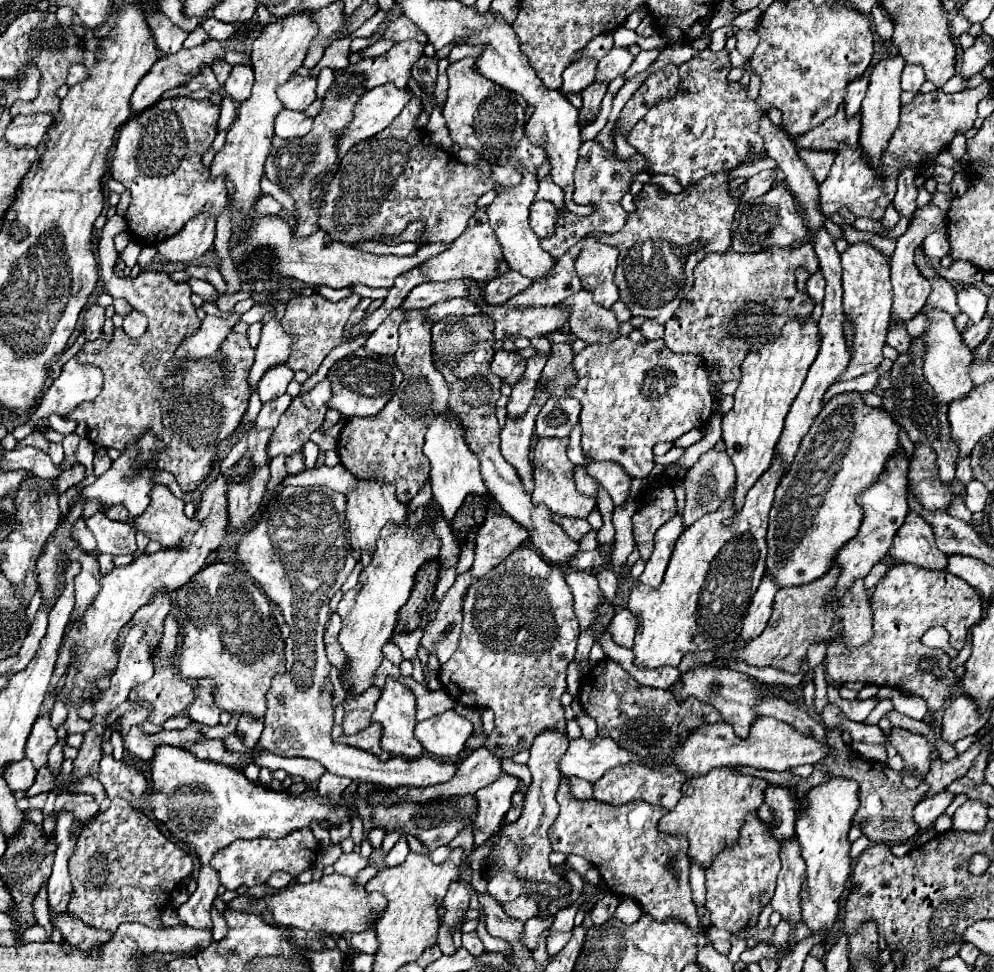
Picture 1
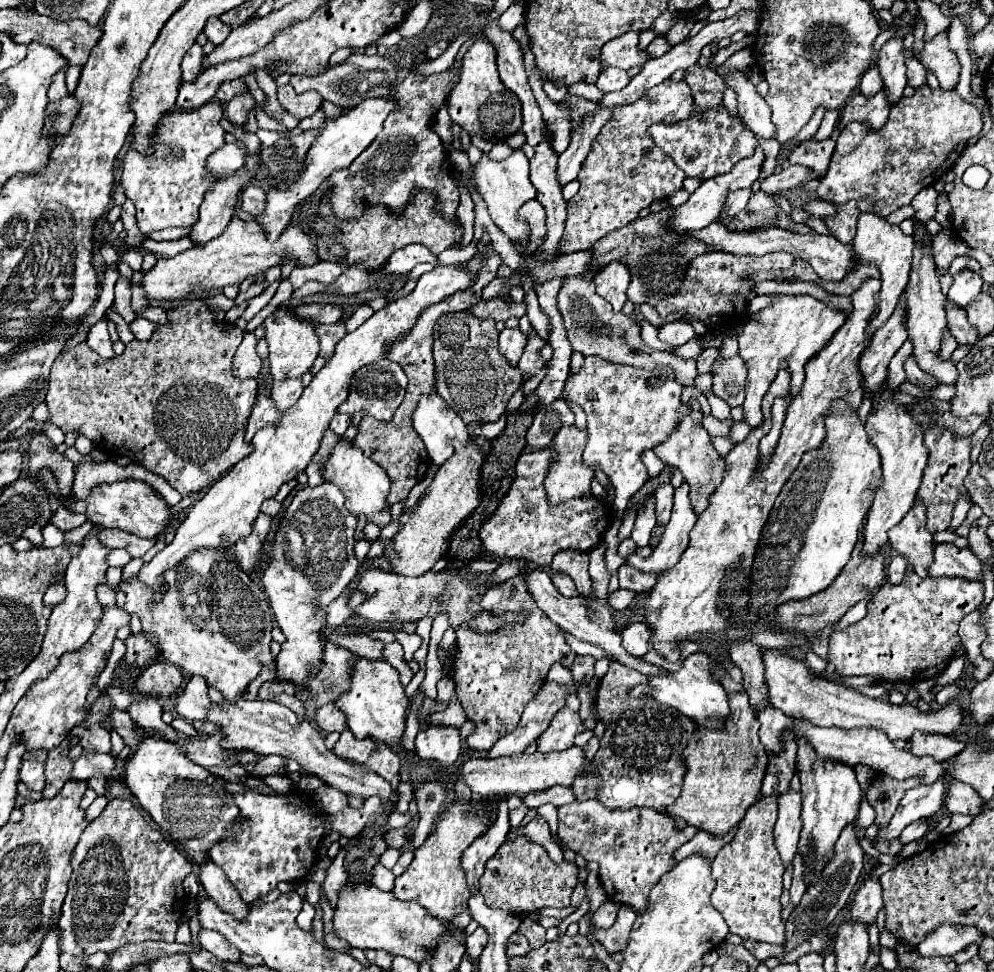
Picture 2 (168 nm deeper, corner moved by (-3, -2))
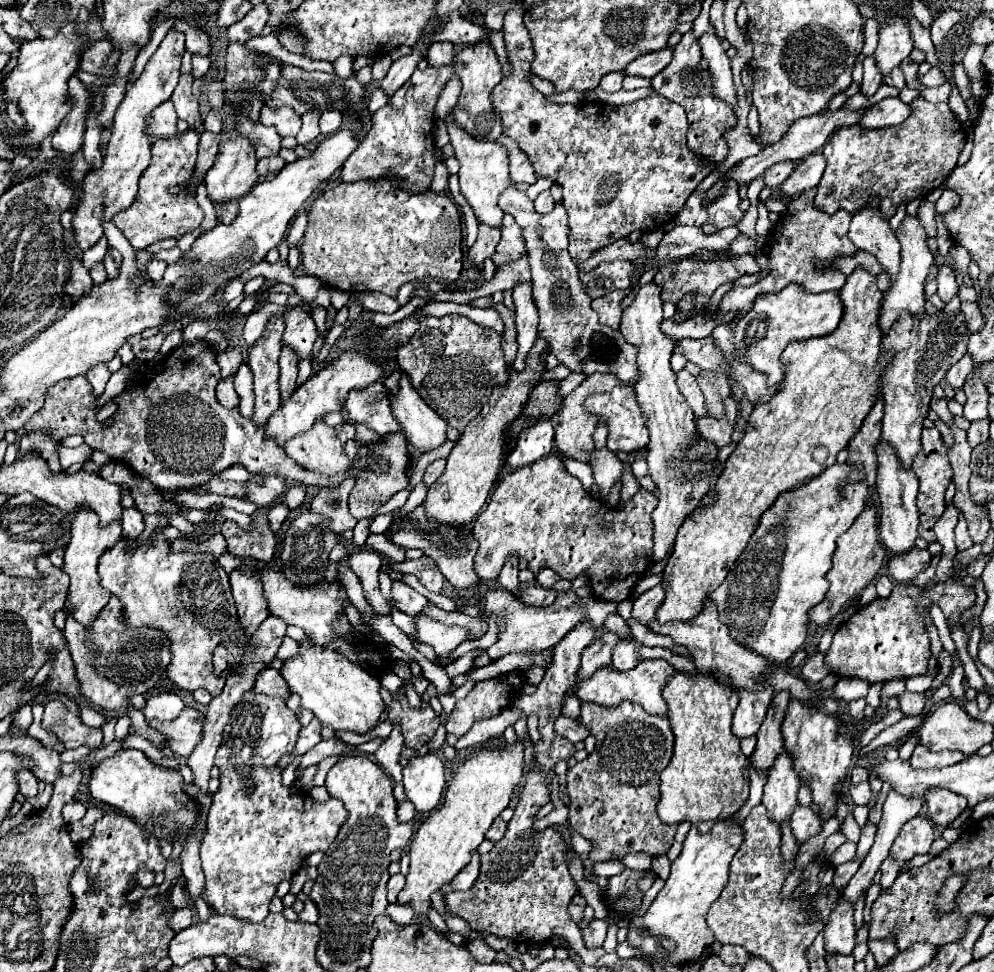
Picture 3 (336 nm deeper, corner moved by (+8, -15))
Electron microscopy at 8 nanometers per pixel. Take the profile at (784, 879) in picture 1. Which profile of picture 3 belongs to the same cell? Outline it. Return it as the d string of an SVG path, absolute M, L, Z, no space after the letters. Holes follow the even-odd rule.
M784 750L770 768L770 776L764 786L762 804L768 808L768 816L772 820L782 822L796 810L796 792L800 784L800 776L792 768L792 756Z

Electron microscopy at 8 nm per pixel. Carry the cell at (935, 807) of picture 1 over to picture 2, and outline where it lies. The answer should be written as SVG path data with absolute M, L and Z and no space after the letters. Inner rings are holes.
M919 819L919 821L911 823L911 825L907 825L907 827L903 829L903 833L899 835L899 839L901 839L901 843L919 841L921 837L927 835L927 831L929 831L929 819Z

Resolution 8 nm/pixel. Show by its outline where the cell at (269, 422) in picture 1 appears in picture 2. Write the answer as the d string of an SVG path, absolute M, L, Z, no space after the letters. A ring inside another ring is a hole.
M289 379L285 383L273 383L271 387L271 399L275 403L275 409L279 413L285 413L301 395L303 385L299 379Z

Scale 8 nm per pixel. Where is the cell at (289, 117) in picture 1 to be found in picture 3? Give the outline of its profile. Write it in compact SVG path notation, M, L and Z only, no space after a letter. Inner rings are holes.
M306 112L302 116L302 128L300 132L296 134L296 140L298 144L308 144L312 140L318 138L320 130L318 130L318 120L320 120L320 114L318 112Z

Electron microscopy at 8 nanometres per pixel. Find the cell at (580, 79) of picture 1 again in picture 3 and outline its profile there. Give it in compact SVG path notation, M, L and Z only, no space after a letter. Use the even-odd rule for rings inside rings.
M668 46L660 52L652 52L648 56L640 56L640 60L634 60L632 64L628 64L624 74L654 78L660 70L664 70L672 62L672 54L674 54L674 46Z

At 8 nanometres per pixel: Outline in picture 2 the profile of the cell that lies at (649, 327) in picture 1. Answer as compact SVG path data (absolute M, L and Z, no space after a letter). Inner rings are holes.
M675 321L675 323L665 323L665 325L661 325L657 337L659 337L663 343L671 345L671 347L679 347L679 345L687 343L691 337L695 337L695 331L693 331L691 323Z

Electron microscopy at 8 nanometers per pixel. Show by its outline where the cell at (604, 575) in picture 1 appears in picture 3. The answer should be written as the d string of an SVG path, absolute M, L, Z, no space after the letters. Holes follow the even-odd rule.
M618 614L618 616L608 616L608 620L606 620L604 628L606 628L606 630L610 630L610 632L614 632L616 636L620 636L622 640L634 640L634 638L632 638L630 628L626 626L626 622L622 620L622 616L620 616L620 614Z

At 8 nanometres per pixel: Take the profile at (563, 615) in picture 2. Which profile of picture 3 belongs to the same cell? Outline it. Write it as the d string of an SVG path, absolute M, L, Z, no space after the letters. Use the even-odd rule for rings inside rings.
M510 554L500 570L500 576L498 576L498 584L502 588L506 588L508 592L512 594L518 594L520 592L520 580L518 580L518 554Z

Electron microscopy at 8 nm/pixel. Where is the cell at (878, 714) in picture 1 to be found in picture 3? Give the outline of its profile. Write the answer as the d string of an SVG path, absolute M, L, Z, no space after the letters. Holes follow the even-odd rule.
M894 678L894 680L888 680L884 682L884 688L882 688L882 708L886 708L886 700L890 696L900 696L904 692L904 680L902 678Z

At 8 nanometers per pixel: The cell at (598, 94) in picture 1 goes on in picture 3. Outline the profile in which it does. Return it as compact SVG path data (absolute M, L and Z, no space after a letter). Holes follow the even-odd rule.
M610 72L610 74L602 76L600 88L604 92L618 92L622 88L622 80L624 80L624 74L622 72Z

